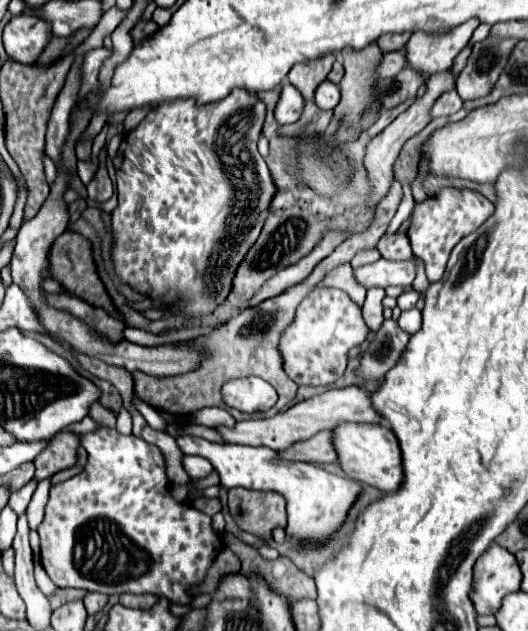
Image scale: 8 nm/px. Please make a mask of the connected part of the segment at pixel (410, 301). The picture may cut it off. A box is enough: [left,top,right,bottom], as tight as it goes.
[398,290,420,310]

